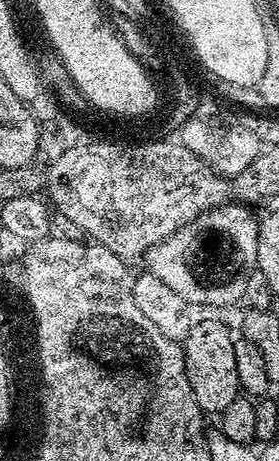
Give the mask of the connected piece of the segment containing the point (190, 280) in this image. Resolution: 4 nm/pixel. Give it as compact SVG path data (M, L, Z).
M229 204L219 206L217 210L210 210L201 214L190 224L170 235L154 248L150 248L144 255L147 271L158 277L182 300L188 302L189 307L196 306L232 306L244 297L246 280L249 279L251 269L256 268L256 233L260 227L257 215L243 204Z

